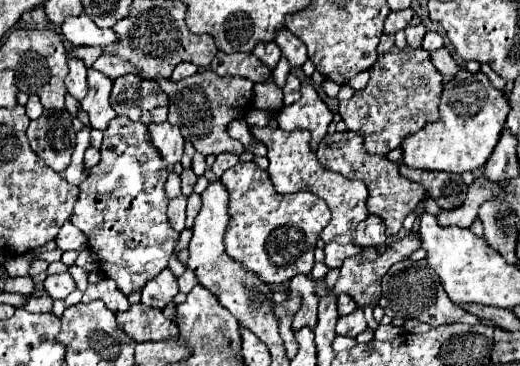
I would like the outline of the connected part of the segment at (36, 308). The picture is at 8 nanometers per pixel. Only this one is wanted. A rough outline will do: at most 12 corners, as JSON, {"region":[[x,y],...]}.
{"region":[[29,296],[23,304],[27,312],[51,312],[49,296]]}

